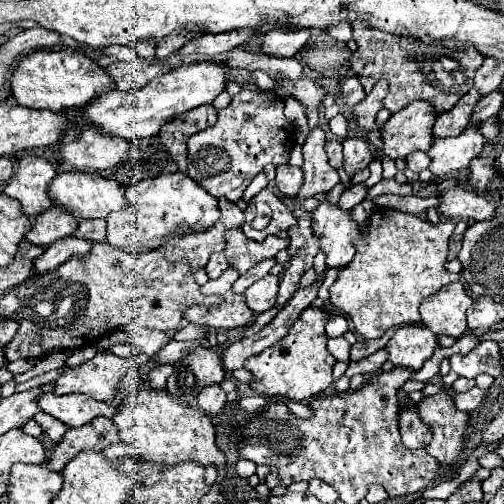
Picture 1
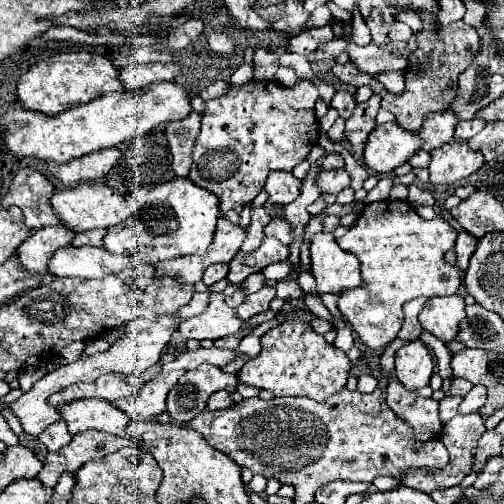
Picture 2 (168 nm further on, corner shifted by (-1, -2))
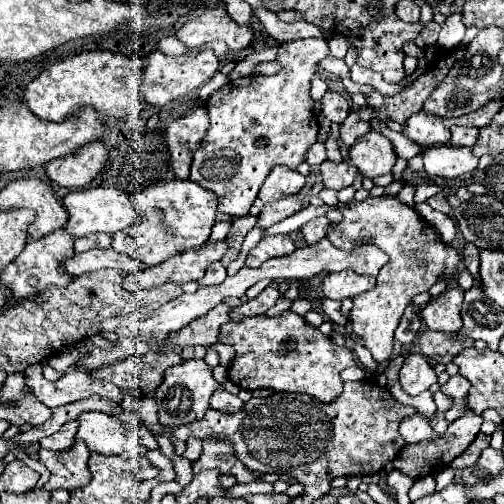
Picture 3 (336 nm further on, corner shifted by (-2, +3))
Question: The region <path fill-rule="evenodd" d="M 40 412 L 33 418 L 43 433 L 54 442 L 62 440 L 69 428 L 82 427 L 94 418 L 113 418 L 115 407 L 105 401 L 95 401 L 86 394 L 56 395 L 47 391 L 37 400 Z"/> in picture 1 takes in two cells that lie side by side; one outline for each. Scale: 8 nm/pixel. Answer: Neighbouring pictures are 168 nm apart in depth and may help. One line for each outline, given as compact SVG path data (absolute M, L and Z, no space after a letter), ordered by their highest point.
M47 391L40 395L37 407L62 421L68 428L82 427L94 418L105 416L113 418L115 407L105 401L95 401L86 394L56 395L55 391Z
M42 410L34 416L33 420L42 427L43 433L56 443L62 440L69 429L62 421L55 419L48 413L43 413Z

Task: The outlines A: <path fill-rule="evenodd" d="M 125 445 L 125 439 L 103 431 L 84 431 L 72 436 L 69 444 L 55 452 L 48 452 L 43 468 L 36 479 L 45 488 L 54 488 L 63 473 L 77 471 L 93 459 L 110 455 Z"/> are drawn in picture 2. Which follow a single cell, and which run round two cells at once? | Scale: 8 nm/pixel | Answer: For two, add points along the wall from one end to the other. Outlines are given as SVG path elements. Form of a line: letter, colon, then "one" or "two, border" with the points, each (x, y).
A: one

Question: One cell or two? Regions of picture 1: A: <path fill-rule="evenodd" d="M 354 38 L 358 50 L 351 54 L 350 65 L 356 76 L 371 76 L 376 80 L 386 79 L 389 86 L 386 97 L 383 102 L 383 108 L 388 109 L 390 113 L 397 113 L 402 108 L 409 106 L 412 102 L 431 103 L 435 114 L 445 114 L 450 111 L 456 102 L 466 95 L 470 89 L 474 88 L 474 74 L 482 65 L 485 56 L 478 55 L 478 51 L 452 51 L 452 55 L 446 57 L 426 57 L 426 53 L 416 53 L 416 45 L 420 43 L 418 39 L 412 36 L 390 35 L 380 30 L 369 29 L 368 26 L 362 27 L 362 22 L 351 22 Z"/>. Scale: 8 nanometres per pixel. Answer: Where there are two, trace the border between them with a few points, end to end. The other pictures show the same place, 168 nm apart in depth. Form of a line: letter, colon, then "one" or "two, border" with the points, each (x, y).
A: one

